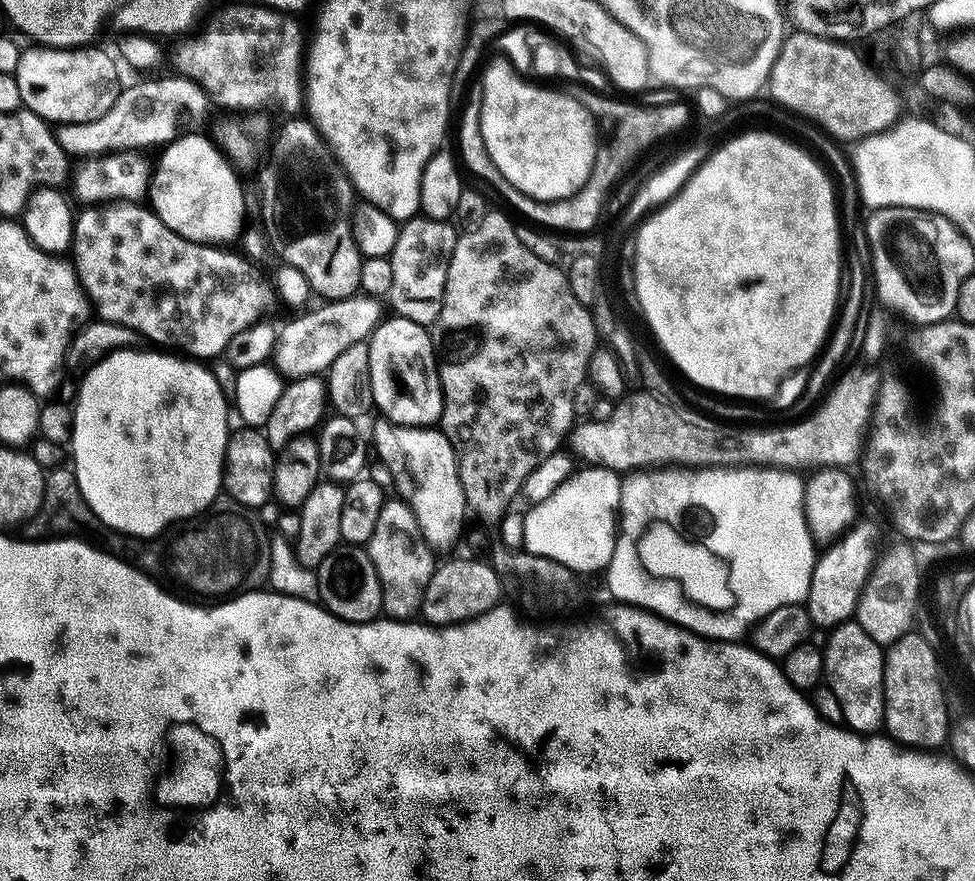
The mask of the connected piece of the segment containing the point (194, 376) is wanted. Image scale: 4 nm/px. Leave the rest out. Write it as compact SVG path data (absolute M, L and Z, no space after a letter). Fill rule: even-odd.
M140 347L117 348L115 352L110 352L101 360L97 360L83 373L85 374L84 381L80 384L80 393L76 396L76 404L74 403L72 413L70 467L76 473L76 481L82 490L82 498L86 498L88 509L99 523L101 520L106 527L113 528L111 531L116 534L155 538L181 522L187 522L207 513L213 507L211 504L215 502L216 495L221 495L224 482L224 455L230 435L230 427L228 428L230 400L229 397L228 400L224 397L224 388L220 385L219 378L208 369L207 363L195 358L185 358L183 355L173 354L168 350L147 352L146 349Z

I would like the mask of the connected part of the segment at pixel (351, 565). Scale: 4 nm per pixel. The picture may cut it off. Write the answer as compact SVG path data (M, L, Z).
M341 543L340 547L322 558L314 573L319 603L338 619L365 624L381 615L384 606L382 586L374 570L374 562L370 562L368 557L367 547Z

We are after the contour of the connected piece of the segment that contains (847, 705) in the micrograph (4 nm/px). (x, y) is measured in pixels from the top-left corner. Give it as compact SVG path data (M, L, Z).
M855 619L845 620L837 624L827 633L828 641L822 644L824 653L824 680L826 687L834 690L838 702L842 706L844 724L853 732L861 734L876 734L884 728L884 654L885 649L870 635L866 634L862 626Z

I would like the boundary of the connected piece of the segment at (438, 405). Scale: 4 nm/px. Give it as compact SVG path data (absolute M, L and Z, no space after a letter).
M392 314L381 319L380 324L372 331L366 343L370 350L370 386L375 411L383 419L393 420L396 424L411 428L427 428L435 425L442 414L444 395L440 389L440 369L436 362L436 348L432 345L431 331L410 318Z

